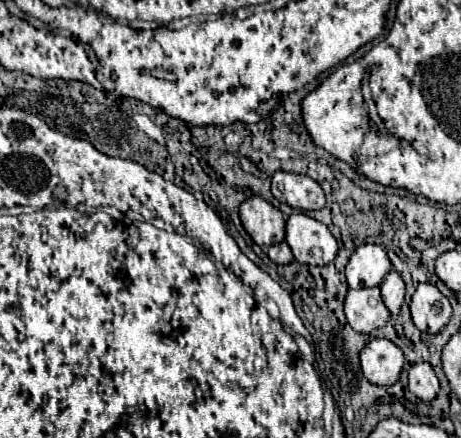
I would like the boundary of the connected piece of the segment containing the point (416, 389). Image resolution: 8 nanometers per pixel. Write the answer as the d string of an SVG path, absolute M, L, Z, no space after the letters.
M415 363L409 369L409 391L423 401L431 401L439 393L439 379L429 363Z

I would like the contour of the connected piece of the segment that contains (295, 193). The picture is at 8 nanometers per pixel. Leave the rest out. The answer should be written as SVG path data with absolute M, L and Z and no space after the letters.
M277 171L271 181L271 193L279 203L301 211L315 211L325 205L325 193L319 183L297 173Z

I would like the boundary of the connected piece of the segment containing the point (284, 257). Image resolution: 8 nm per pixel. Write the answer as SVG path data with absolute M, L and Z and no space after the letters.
M285 241L271 245L267 249L267 255L269 255L271 261L275 261L279 265L285 265L285 263L291 263L293 261L293 253L291 253L291 249L289 249L289 245Z

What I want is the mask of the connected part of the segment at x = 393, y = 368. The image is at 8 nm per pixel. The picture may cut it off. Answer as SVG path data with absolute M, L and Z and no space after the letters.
M383 337L371 339L363 347L359 357L361 357L363 375L375 385L395 383L399 379L397 375L401 373L403 363L405 363L403 351L399 351L399 347L395 347L395 343L391 343L389 339L383 339Z

